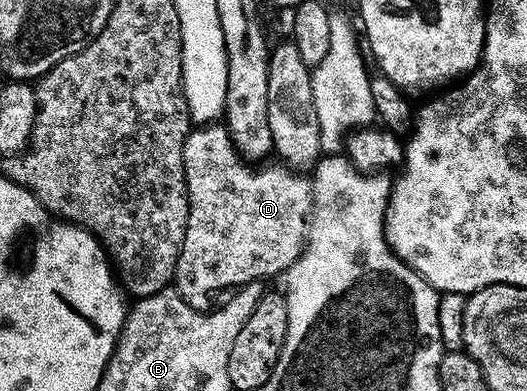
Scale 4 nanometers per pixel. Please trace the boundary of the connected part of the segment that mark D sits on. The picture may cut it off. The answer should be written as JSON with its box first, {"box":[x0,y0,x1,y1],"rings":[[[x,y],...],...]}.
{"box":[172,123,314,311],"rings":[[[202,123],[191,128],[190,134],[187,135],[184,143],[184,171],[186,172],[186,189],[190,200],[190,214],[188,215],[188,227],[184,235],[182,250],[178,256],[178,262],[174,268],[174,280],[172,282],[173,288],[177,289],[184,299],[184,303],[188,303],[188,307],[203,311],[209,310],[212,305],[210,300],[213,299],[214,293],[220,292],[221,289],[233,291],[247,285],[249,281],[262,281],[267,279],[266,277],[276,276],[277,273],[278,276],[285,274],[290,265],[296,263],[296,259],[302,253],[302,249],[306,245],[306,234],[310,224],[310,210],[314,208],[314,186],[309,176],[303,175],[282,163],[277,163],[278,165],[270,164],[262,163],[255,167],[253,164],[247,163],[236,151],[225,124]]]}

